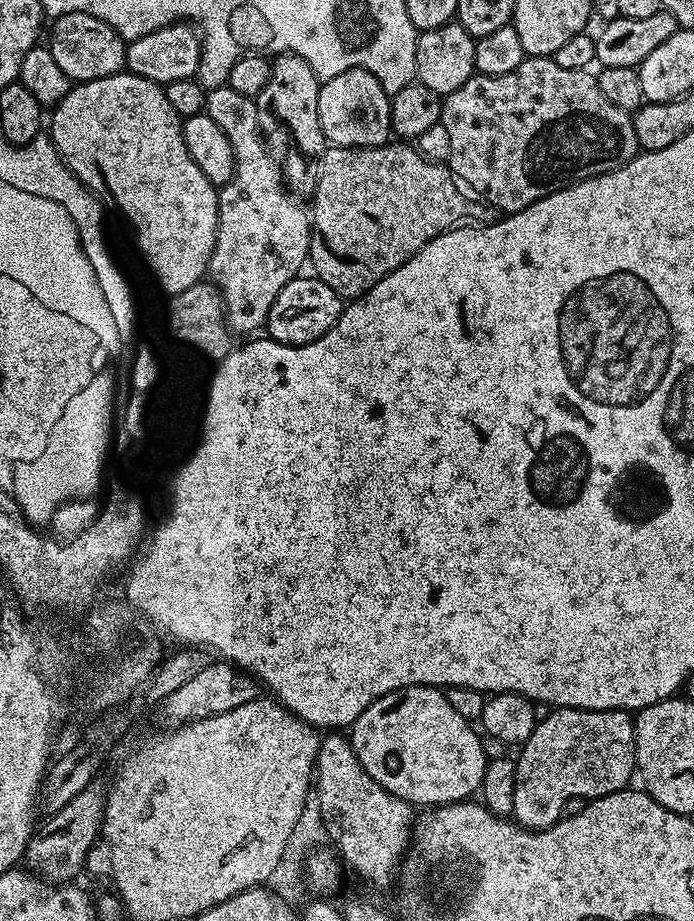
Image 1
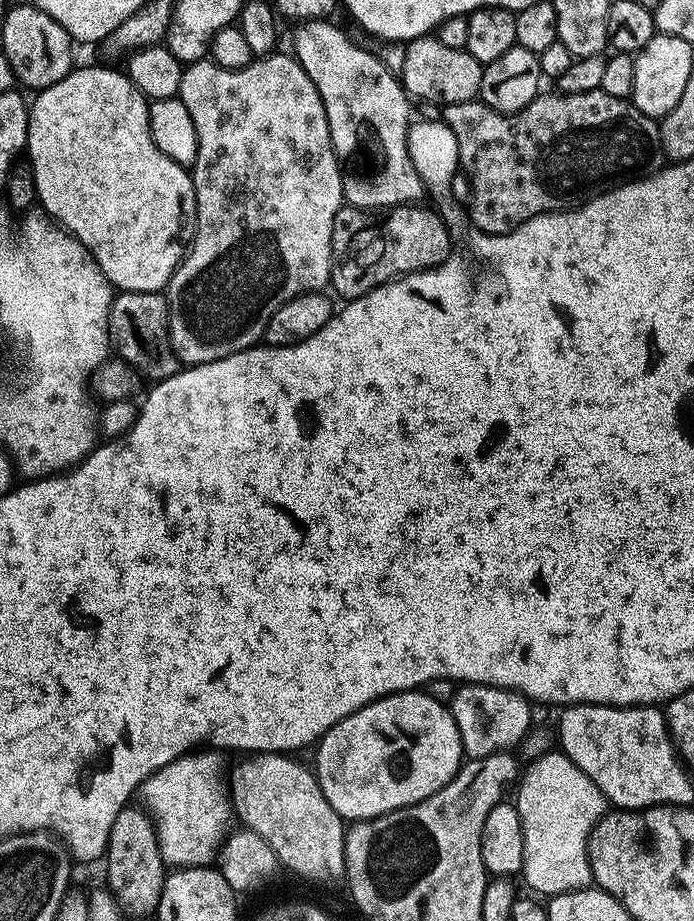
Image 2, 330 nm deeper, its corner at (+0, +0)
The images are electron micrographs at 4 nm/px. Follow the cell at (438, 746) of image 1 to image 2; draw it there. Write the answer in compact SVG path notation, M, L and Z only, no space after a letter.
M424 690L396 692L392 696L383 696L380 700L370 702L364 708L359 708L354 714L342 718L342 722L335 724L326 735L320 737L316 750L316 764L314 763L316 781L320 784L322 794L326 794L326 802L330 802L337 817L345 822L375 820L379 816L387 815L388 812L397 812L400 808L408 808L411 804L417 804L430 798L435 792L442 790L442 786L446 786L455 778L456 772L465 759L462 738L458 734L458 726L454 722L451 711L445 705L439 704L434 698L430 698L427 691Z

